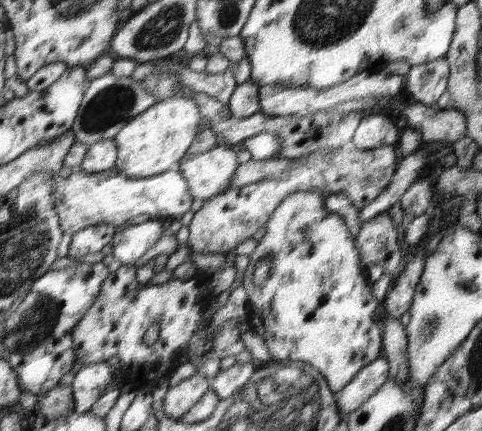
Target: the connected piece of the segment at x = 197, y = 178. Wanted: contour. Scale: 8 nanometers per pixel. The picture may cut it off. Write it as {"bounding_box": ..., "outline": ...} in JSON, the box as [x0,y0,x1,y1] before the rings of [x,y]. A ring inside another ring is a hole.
{"bounding_box":[181,146,238,201],"outline":[[[218,146],[206,154],[185,156],[181,172],[190,180],[194,198],[204,201],[230,190],[230,182],[236,174],[238,156],[225,146]]]}

